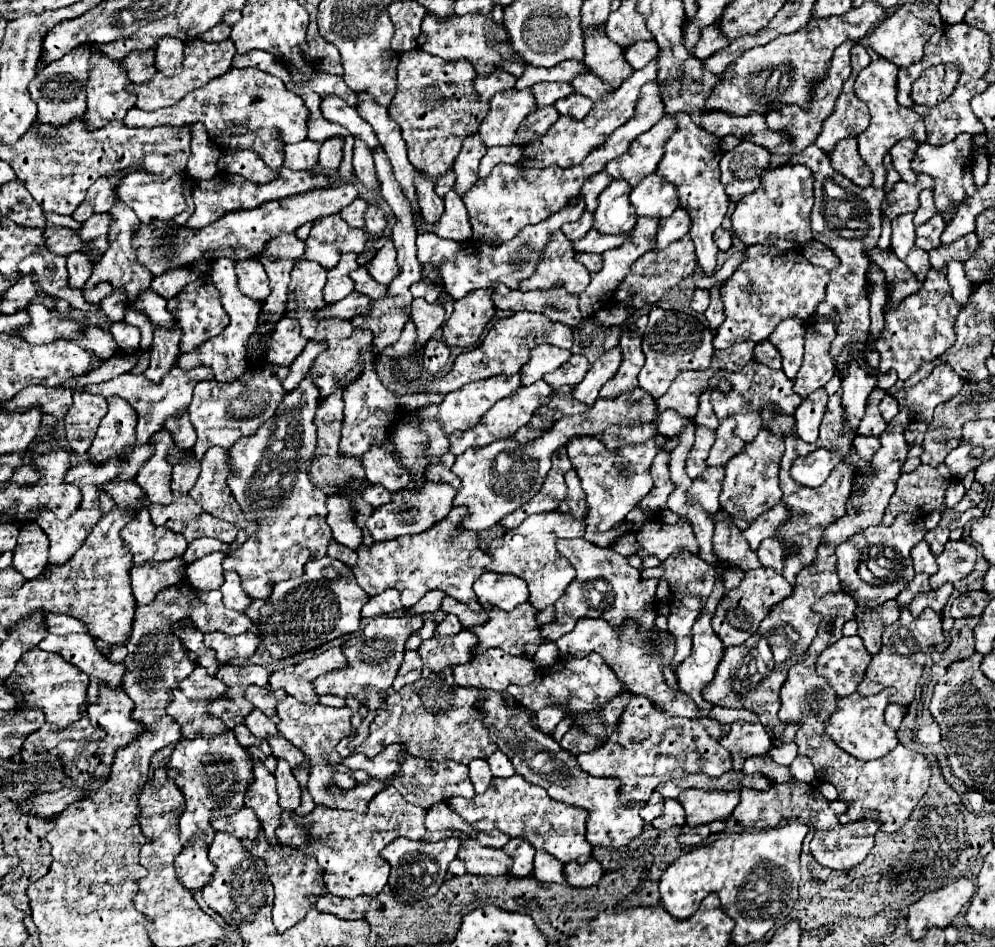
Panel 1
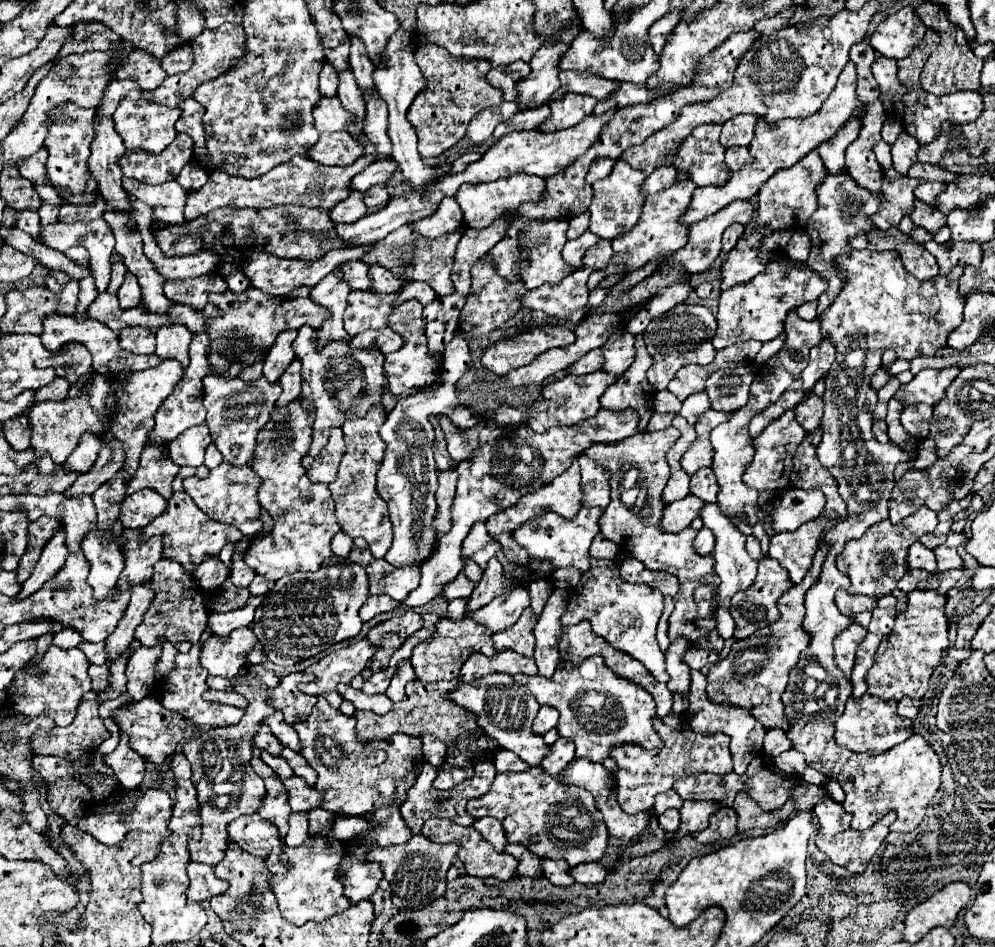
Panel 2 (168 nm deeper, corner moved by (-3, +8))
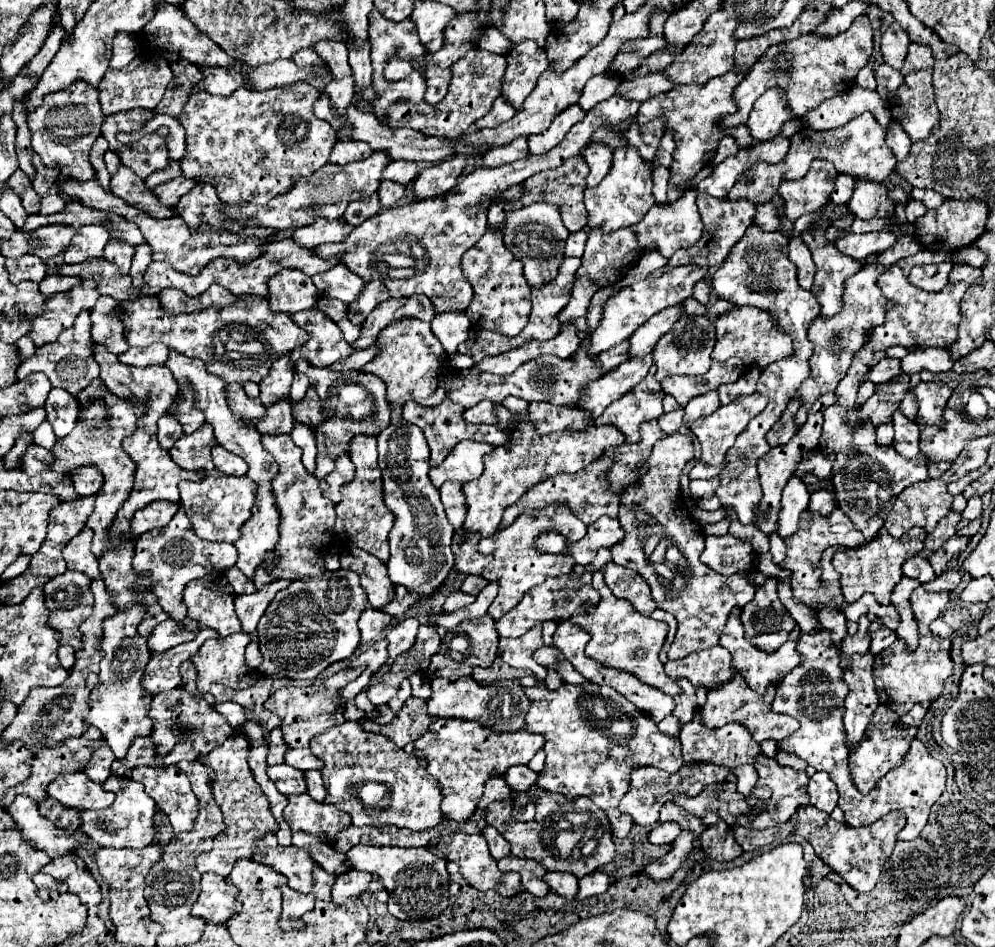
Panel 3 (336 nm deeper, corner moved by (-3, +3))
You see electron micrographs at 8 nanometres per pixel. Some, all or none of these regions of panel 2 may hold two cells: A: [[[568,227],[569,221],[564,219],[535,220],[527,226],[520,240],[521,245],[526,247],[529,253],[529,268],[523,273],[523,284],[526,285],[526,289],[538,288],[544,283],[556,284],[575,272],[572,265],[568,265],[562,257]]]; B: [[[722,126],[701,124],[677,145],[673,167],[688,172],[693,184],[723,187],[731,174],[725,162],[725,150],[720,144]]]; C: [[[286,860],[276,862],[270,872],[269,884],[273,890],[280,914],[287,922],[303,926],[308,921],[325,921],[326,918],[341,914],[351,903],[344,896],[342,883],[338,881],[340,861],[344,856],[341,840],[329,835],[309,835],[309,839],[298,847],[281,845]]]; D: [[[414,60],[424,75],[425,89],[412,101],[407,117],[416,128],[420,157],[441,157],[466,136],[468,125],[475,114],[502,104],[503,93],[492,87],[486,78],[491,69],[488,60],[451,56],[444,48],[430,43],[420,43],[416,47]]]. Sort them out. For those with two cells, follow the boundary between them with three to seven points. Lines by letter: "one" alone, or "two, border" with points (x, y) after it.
A: one
B: one
C: one
D: one

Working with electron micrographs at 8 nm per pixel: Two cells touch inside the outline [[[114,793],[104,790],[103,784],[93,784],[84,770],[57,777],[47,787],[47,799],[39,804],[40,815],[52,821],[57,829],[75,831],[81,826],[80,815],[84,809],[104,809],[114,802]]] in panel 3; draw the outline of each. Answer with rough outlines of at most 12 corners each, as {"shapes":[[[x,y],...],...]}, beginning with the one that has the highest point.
{"shapes":[[[84,770],[57,777],[51,797],[70,809],[104,809],[114,793]],[[47,797],[40,815],[57,829],[75,831],[81,826],[80,811]]]}

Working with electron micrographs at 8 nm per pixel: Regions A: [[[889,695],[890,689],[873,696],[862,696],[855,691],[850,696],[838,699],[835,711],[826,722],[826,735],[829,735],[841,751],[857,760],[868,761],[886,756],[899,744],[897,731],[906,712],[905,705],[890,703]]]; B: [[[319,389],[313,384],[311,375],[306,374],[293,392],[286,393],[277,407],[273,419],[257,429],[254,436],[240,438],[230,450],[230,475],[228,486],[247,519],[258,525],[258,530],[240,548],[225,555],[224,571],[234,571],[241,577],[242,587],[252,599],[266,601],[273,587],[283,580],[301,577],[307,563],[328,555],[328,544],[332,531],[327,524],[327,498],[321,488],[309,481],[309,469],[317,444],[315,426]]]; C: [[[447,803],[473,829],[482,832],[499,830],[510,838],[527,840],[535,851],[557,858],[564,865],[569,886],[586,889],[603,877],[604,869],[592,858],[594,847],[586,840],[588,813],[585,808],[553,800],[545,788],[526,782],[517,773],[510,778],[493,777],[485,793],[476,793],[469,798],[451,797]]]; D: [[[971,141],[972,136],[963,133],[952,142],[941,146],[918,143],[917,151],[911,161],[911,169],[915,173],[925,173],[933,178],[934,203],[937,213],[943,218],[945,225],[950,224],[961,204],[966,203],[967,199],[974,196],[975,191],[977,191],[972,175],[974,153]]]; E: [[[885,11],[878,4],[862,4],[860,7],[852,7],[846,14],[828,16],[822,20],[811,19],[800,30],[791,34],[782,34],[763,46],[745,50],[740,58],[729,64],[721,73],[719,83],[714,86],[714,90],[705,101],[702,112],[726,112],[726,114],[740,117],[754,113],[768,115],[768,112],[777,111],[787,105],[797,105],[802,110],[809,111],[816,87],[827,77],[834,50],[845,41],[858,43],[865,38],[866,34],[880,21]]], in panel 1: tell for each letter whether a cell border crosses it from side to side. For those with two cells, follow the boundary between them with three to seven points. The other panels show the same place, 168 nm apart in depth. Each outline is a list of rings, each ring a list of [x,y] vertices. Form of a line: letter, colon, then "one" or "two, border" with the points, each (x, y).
A: two, border (890, 703), (884, 709), (883, 716), (884, 720), (896, 731)
B: one
C: two, border (591, 857), (584, 863), (572, 860), (563, 864)
D: one
E: one

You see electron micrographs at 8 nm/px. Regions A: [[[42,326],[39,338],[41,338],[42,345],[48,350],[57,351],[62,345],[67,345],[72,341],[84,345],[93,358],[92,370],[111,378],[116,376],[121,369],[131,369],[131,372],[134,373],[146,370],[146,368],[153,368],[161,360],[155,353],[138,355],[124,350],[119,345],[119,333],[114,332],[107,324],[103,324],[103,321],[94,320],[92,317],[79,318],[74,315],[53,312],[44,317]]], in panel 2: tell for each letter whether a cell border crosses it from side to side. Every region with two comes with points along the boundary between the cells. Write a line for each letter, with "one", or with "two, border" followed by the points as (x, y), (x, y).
A: one

